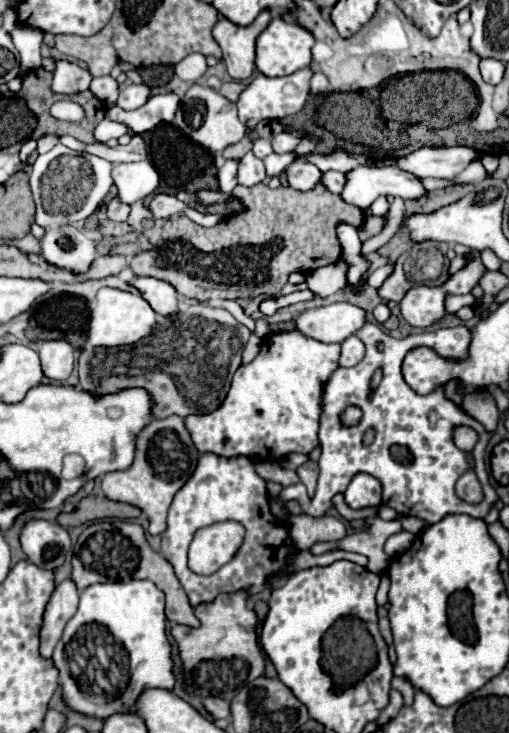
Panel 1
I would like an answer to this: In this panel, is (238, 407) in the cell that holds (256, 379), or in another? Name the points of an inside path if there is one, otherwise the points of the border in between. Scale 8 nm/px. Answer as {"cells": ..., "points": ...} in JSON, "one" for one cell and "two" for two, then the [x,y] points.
{"cells":"one","points":[[246,394]]}

